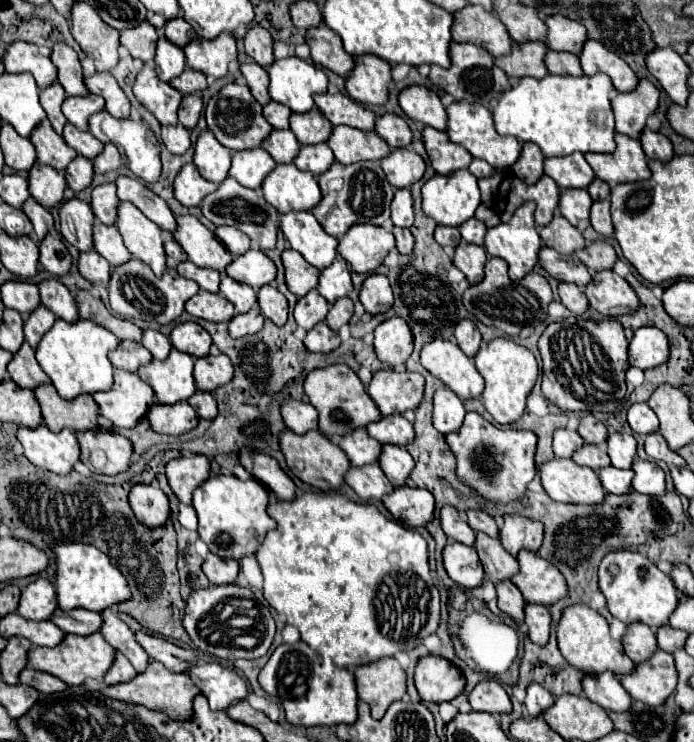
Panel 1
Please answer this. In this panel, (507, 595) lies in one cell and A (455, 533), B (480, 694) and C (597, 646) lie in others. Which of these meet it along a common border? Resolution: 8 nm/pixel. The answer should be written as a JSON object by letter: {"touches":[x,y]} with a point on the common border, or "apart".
{"A":"apart","B":"apart","C":"apart"}

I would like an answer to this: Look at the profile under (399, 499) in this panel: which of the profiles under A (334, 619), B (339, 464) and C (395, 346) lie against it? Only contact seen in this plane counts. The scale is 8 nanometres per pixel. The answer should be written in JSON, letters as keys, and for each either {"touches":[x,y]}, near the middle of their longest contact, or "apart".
{"A":{"touches":[402,524]},"B":"apart","C":"apart"}

